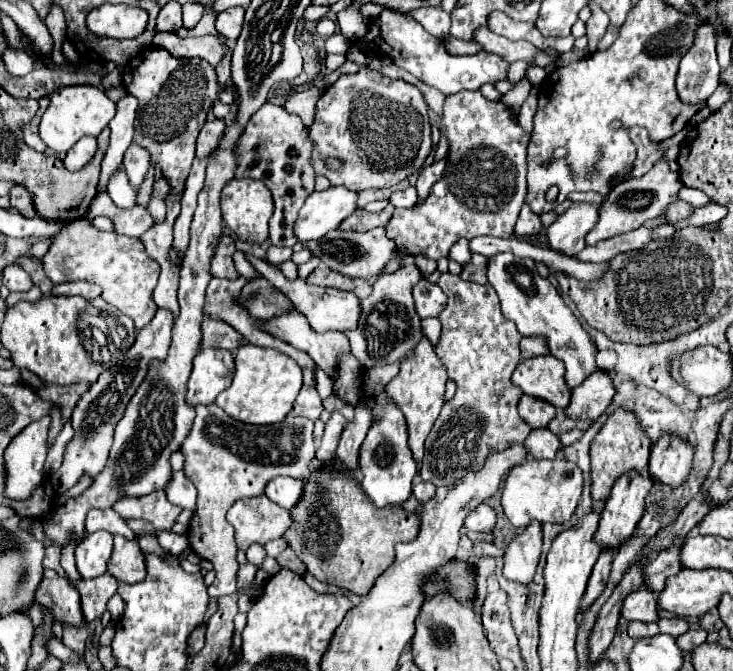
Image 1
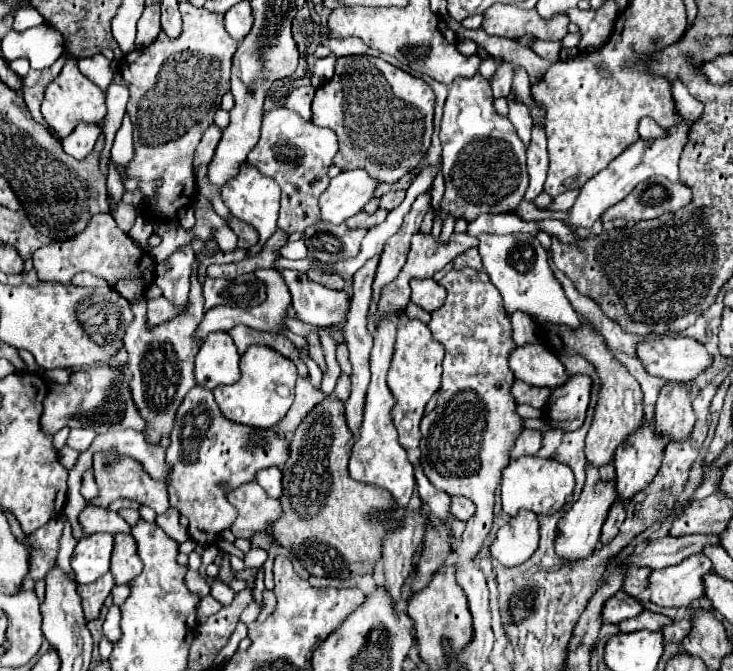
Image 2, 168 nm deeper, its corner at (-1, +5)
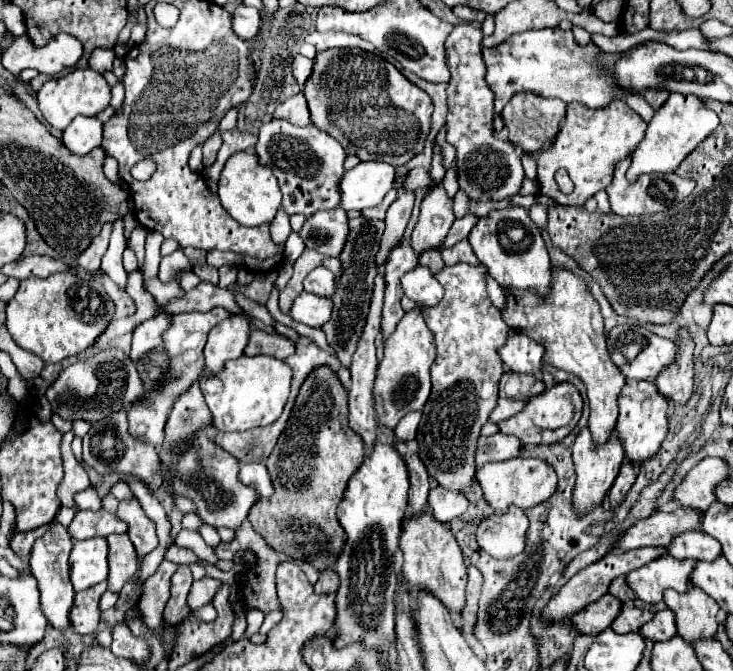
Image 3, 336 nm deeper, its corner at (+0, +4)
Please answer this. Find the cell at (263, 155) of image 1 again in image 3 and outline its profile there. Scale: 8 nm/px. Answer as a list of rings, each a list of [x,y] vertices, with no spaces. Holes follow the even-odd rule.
[[[273,118],[269,124],[261,124],[259,140],[255,144],[255,154],[261,166],[273,170],[279,180],[283,202],[281,208],[293,216],[303,214],[305,218],[313,216],[319,210],[331,210],[339,204],[339,180],[343,176],[345,150],[333,136],[321,132],[313,124],[295,126],[287,120]]]

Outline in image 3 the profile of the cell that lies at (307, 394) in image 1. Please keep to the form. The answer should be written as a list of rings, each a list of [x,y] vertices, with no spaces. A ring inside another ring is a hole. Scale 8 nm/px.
[[[251,330],[249,342],[245,346],[245,356],[257,356],[257,354],[267,354],[279,360],[287,360],[293,354],[295,344],[279,334],[267,334],[261,330]]]

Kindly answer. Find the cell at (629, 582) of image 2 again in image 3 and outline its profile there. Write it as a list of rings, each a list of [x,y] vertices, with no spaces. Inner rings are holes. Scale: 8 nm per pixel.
[[[625,576],[623,578],[615,578],[613,582],[611,582],[611,586],[609,586],[609,594],[613,594],[613,596],[617,596],[621,602],[627,602],[627,600],[631,600],[629,594],[631,592],[631,588],[625,584]]]

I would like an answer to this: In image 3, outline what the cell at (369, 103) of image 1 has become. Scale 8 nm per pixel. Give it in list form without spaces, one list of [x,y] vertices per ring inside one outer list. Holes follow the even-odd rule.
[[[331,48],[319,52],[315,56],[313,74],[307,80],[303,94],[307,98],[313,124],[339,140],[347,156],[357,156],[361,162],[387,162],[395,168],[401,168],[413,156],[423,152],[425,138],[431,128],[433,102],[427,92],[409,82],[391,62],[379,54],[359,48]]]

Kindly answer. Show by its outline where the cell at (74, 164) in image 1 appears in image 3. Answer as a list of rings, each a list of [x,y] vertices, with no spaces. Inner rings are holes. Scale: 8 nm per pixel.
[[[77,116],[65,130],[63,130],[63,144],[69,152],[77,156],[85,156],[93,148],[101,146],[103,140],[103,124],[97,118]]]

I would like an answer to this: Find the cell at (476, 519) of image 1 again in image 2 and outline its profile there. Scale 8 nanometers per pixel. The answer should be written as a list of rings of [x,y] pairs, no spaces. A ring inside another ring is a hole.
[[[458,495],[452,497],[452,503],[450,503],[450,515],[456,517],[458,521],[468,521],[468,519],[474,515],[474,511],[476,511],[476,507],[474,507],[474,503],[472,503],[470,499],[458,497]]]

